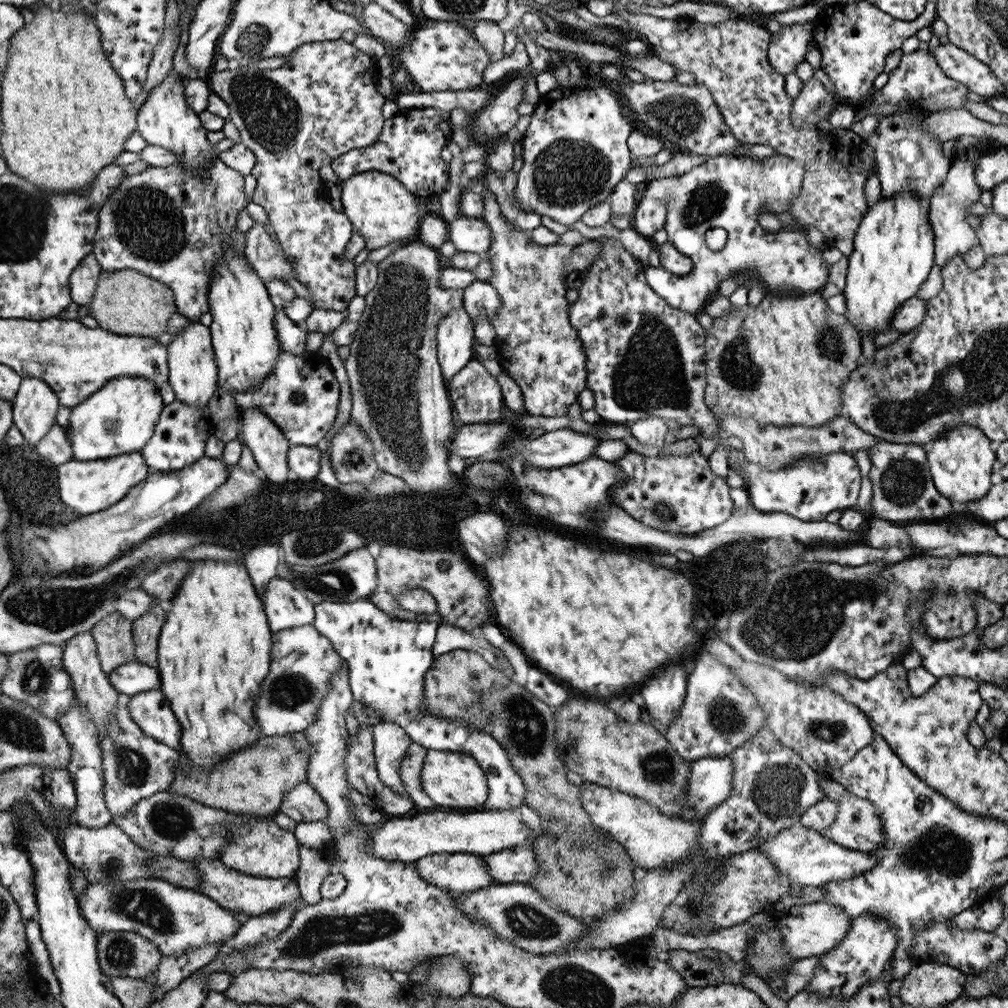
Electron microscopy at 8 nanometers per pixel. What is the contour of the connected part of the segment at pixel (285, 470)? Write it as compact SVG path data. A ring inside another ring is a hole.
M252 407L240 412L240 430L243 442L254 455L254 459L263 474L276 484L294 482L294 476L289 469L288 455L292 446L282 430L262 411Z

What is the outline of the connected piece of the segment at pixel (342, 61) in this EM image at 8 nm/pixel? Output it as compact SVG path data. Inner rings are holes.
M329 40L322 42L304 43L302 46L294 50L293 54L285 57L286 63L276 70L259 70L253 65L241 64L236 70L222 70L222 72L212 72L206 79L209 88L212 92L218 94L220 98L224 99L230 108L230 122L233 122L240 132L241 143L246 145L250 151L256 155L256 164L252 168L251 174L256 177L257 185L253 195L253 202L260 204L268 214L272 227L274 227L281 248L283 249L283 258L294 258L296 260L292 265L296 270L296 279L299 280L310 292L314 306L316 309L335 310L336 312L346 311L349 303L352 302L354 296L357 295L357 267L352 260L346 262L344 260L344 252L346 252L346 244L352 238L354 232L353 224L343 211L338 211L329 203L328 189L324 186L319 175L321 166L330 165L334 159L340 155L345 155L346 152L352 151L355 148L369 147L374 144L385 124L384 116L382 115L382 106L388 99L384 97L376 86L378 83L378 74L376 67L376 59L369 55L369 53L362 52L357 46L350 42L342 40Z

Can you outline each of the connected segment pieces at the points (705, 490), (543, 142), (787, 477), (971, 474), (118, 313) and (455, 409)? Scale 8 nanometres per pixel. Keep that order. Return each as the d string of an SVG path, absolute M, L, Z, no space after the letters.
M699 448L692 454L664 458L650 458L629 450L614 463L624 472L625 482L616 484L609 498L632 518L650 528L672 534L698 534L707 528L714 528L728 520L733 514L734 504L726 477L714 474L709 458L702 456Z
M558 87L540 96L521 139L523 165L517 172L514 189L514 202L520 210L536 212L540 217L548 216L568 227L581 220L589 208L608 200L618 182L635 165L626 143L632 127L622 116L620 102L622 100L606 87Z
M832 452L825 456L804 456L782 469L762 468L746 460L737 463L745 477L750 502L760 512L783 512L804 522L826 521L830 512L853 508L859 498L862 476L855 456Z
M968 424L949 429L927 444L927 462L935 488L950 502L957 500L962 504L985 496L993 486L990 478L997 461L994 446L980 428Z
M101 269L98 285L87 308L89 314L102 328L109 329L113 333L156 338L167 330L170 318L177 312L177 303L173 289L169 285L154 280L145 273L134 269L121 271Z
M478 357L468 361L468 364L457 372L450 381L446 382L447 393L449 394L451 414L454 424L458 426L470 425L473 423L501 423L503 416L502 409L506 408L506 402L502 395L502 386Z

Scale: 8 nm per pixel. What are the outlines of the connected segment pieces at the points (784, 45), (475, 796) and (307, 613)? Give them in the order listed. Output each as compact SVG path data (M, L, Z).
M813 22L783 25L771 35L768 44L768 61L783 76L795 72L798 64L805 60L808 42L813 42Z
M428 749L421 770L424 792L437 806L446 808L474 808L482 806L488 798L486 773L476 758L459 752Z
M274 577L264 591L265 613L272 632L312 624L316 620L314 603L294 587L293 581Z

